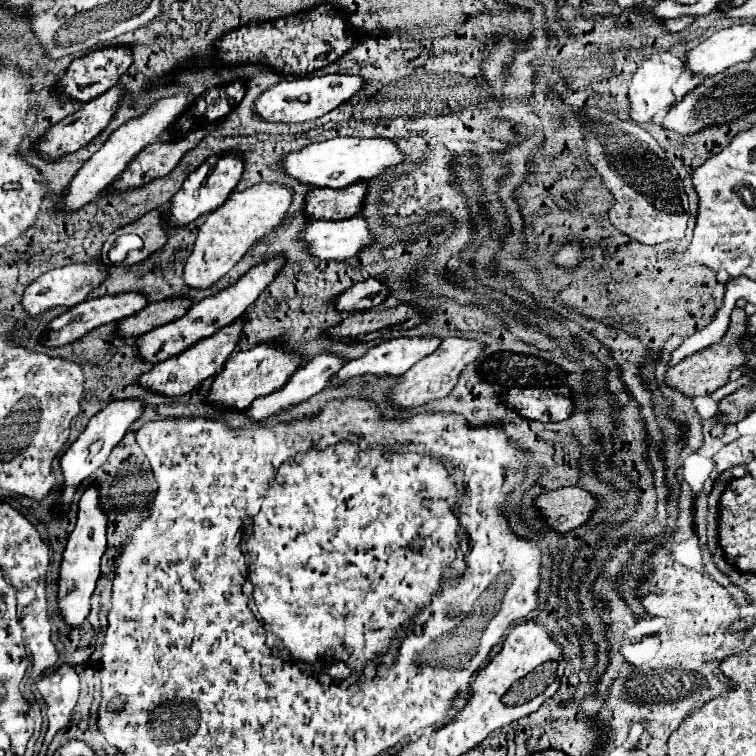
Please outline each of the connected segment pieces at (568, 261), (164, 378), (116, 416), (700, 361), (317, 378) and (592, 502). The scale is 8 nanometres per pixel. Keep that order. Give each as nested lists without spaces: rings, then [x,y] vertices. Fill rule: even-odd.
[[[570,243],[570,245],[566,245],[566,247],[562,247],[562,249],[558,251],[558,257],[556,257],[554,261],[556,261],[558,265],[572,267],[572,265],[578,263],[580,255],[582,255],[582,249],[580,249],[576,243]]]
[[[244,315],[238,321],[234,321],[232,325],[220,329],[218,333],[214,333],[212,337],[200,339],[198,343],[194,343],[192,347],[188,347],[180,355],[174,355],[174,357],[162,361],[162,363],[156,363],[148,373],[144,373],[138,379],[140,385],[144,385],[144,387],[148,387],[156,393],[168,395],[168,397],[178,397],[178,395],[184,395],[184,393],[192,391],[200,381],[204,381],[206,377],[216,375],[216,373],[222,371],[226,359],[230,357],[230,353],[236,349],[238,341],[240,341],[240,331],[244,331]]]
[[[112,399],[104,405],[104,409],[100,413],[96,413],[84,433],[80,433],[80,437],[66,449],[66,453],[62,455],[60,463],[62,463],[62,471],[64,471],[64,495],[62,495],[62,505],[66,507],[74,495],[74,491],[78,489],[78,485],[88,479],[110,455],[112,447],[126,435],[126,431],[130,429],[130,425],[144,413],[144,403],[142,399]]]
[[[734,307],[732,315],[730,315],[730,325],[728,331],[724,333],[722,341],[716,345],[710,345],[690,357],[686,357],[684,361],[680,361],[678,365],[674,365],[668,375],[666,375],[666,385],[676,387],[680,391],[684,391],[690,397],[700,397],[700,395],[712,395],[718,387],[726,385],[730,379],[730,373],[734,369],[742,369],[746,363],[746,349],[742,347],[742,341],[748,339],[748,331],[746,331],[746,321],[748,315],[744,313],[744,309]]]
[[[336,353],[316,355],[312,361],[304,363],[304,367],[300,367],[300,371],[296,371],[280,391],[270,393],[266,397],[258,397],[250,405],[248,415],[254,421],[262,421],[270,415],[280,413],[282,409],[288,409],[290,405],[296,405],[316,395],[336,377],[340,367],[344,367],[344,361],[346,359]]]
[[[564,487],[540,495],[536,505],[552,529],[574,531],[592,519],[592,511],[596,511],[596,495],[588,495],[588,491],[580,487]]]

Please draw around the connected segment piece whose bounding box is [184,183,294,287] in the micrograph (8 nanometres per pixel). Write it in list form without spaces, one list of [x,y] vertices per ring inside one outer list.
[[[256,183],[256,187],[234,191],[228,201],[208,213],[206,223],[200,227],[192,255],[186,259],[184,281],[190,287],[210,287],[226,275],[260,239],[278,229],[292,203],[294,191],[282,183]]]

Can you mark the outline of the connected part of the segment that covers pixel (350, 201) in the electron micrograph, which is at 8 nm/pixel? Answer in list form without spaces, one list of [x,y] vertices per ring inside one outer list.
[[[364,179],[352,187],[342,187],[340,191],[332,191],[330,187],[316,187],[308,193],[304,211],[310,219],[348,219],[364,209],[366,193],[368,181]]]

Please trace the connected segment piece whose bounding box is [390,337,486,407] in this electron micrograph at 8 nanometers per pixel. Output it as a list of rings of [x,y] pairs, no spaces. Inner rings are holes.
[[[446,337],[432,355],[424,357],[422,361],[418,361],[412,369],[408,369],[402,375],[402,381],[398,383],[398,387],[390,391],[392,403],[402,405],[402,407],[416,407],[416,405],[424,405],[432,399],[446,397],[454,389],[454,385],[460,379],[460,373],[466,369],[466,365],[472,363],[474,359],[478,359],[478,355],[482,355],[484,349],[486,349],[486,345],[480,339]]]

